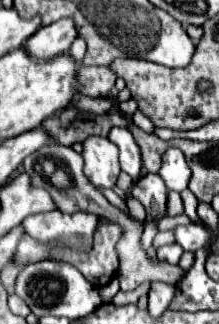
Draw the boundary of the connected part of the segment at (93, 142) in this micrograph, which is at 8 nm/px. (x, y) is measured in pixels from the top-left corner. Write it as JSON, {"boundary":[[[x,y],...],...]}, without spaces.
{"boundary":[[[92,136],[84,140],[84,174],[96,188],[114,188],[120,164],[118,164],[118,148],[108,138]]]}

